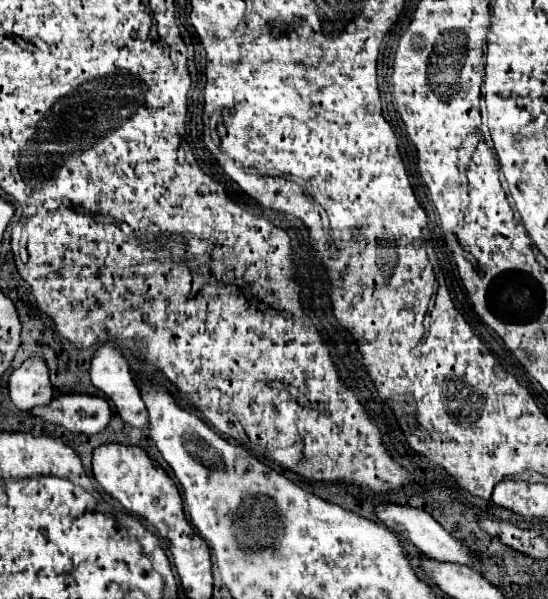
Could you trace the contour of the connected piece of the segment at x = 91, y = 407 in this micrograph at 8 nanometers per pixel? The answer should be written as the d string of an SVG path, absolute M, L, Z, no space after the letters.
M66 393L54 397L48 405L34 407L32 413L44 421L58 423L72 433L96 435L106 429L112 413L102 397L84 393Z

